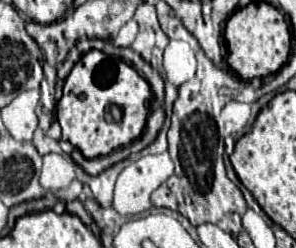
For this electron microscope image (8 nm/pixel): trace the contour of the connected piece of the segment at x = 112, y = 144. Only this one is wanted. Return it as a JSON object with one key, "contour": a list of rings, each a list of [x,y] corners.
{"contour":[[[89,50],[65,78],[63,96],[57,102],[57,120],[63,128],[63,140],[69,140],[85,158],[105,156],[137,140],[149,116],[151,88],[137,70],[121,58]]]}

